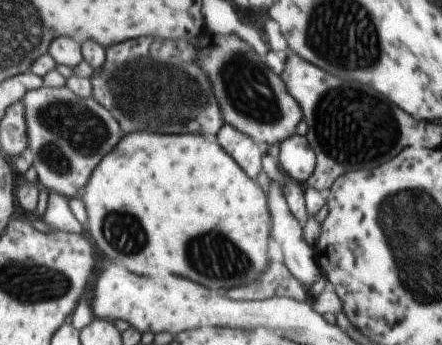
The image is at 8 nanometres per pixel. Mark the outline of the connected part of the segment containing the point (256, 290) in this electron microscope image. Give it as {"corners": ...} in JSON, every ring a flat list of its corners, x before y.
{"corners":[[272,262,269,269,257,279,255,283,249,283,245,287,235,287,229,291,229,299,239,300,264,300,267,298,291,298,293,301,303,302,306,289,293,277,293,272,287,269,284,262]]}

